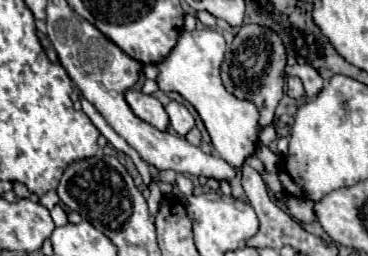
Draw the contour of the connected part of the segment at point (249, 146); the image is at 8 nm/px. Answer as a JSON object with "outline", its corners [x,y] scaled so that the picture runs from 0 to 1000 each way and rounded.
{"outline":[[[576,109],[495,125],[484,172],[467,188],[457,227],[429,250],[429,336],[440,359],[484,359],[495,367],[543,445],[560,508],[576,539],[582,586],[630,648],[652,656],[663,617],[696,594],[696,500],[701,500],[701,422],[674,391],[647,391],[614,359],[598,320],[598,250],[609,234],[614,156],[598,125]]]}

